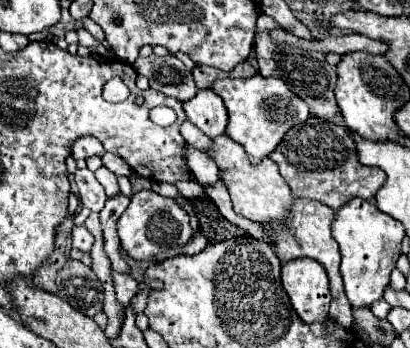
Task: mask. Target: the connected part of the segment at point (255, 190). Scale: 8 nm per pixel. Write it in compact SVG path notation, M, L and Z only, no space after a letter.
M222 134L220 138L214 138L212 148L206 150L206 154L216 162L220 180L224 182L224 186L230 192L232 208L236 214L240 214L252 222L264 222L264 220L278 220L290 210L294 198L290 194L290 188L286 186L286 180L278 174L278 168L274 166L274 162L270 158L264 158L258 166L250 164L242 146L238 146L226 134Z

